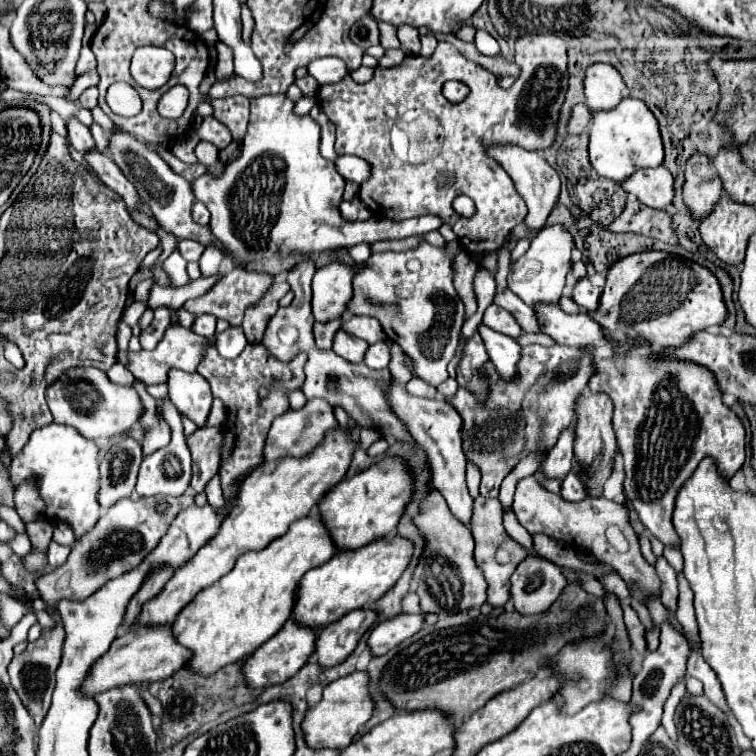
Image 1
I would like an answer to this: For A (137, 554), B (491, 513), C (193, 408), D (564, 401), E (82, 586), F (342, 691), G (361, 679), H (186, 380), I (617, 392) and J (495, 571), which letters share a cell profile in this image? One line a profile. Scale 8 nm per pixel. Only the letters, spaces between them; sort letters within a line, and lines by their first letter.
A E
B J
C H
D
F G
I

